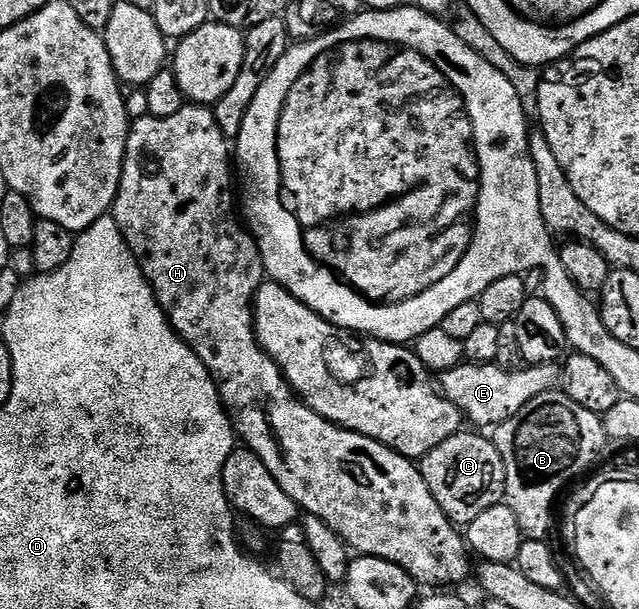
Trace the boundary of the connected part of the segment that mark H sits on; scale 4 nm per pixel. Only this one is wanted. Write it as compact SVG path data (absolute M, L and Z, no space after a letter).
M187 103L180 110L176 110L176 114L168 114L168 118L156 118L149 114L142 114L139 120L137 117L130 125L122 177L112 209L114 225L122 232L122 237L126 239L126 245L130 247L131 254L138 259L142 273L145 274L146 280L152 286L154 296L158 299L158 304L162 307L163 312L166 313L171 328L178 333L179 338L190 345L190 349L198 355L200 362L204 362L210 375L216 378L218 394L222 398L222 407L226 409L230 423L234 425L237 439L251 452L258 455L260 462L264 462L264 466L268 466L268 474L272 474L272 478L276 478L276 482L280 482L280 490L284 490L284 494L288 494L288 498L292 498L292 502L296 502L303 513L328 522L328 526L332 526L332 530L336 530L338 537L346 541L355 553L384 558L388 562L396 562L396 566L408 570L410 577L418 581L419 585L464 583L466 575L469 572L471 575L472 572L472 564L470 568L471 553L468 551L463 533L448 519L444 510L440 510L436 498L432 498L432 490L428 490L428 482L424 482L421 467L406 456L401 456L400 453L392 451L388 446L384 446L367 436L349 432L346 428L340 428L337 424L333 424L330 420L326 420L320 414L312 411L307 404L299 400L298 395L295 394L289 382L284 378L282 371L276 366L274 359L260 346L257 336L254 335L254 299L264 282L262 255L254 237L240 223L240 216L236 211L236 192L235 189L234 192L230 189L230 168L232 172L232 144L220 130L214 117L213 107L205 104Z

